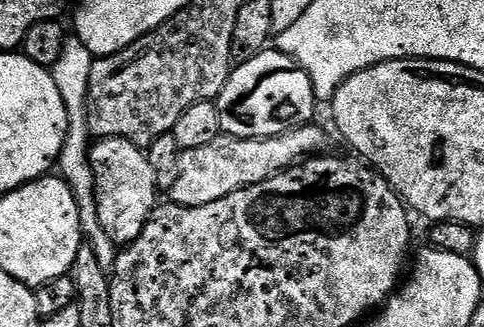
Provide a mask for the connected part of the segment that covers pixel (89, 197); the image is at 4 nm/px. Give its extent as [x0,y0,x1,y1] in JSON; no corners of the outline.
[52,37,119,272]

